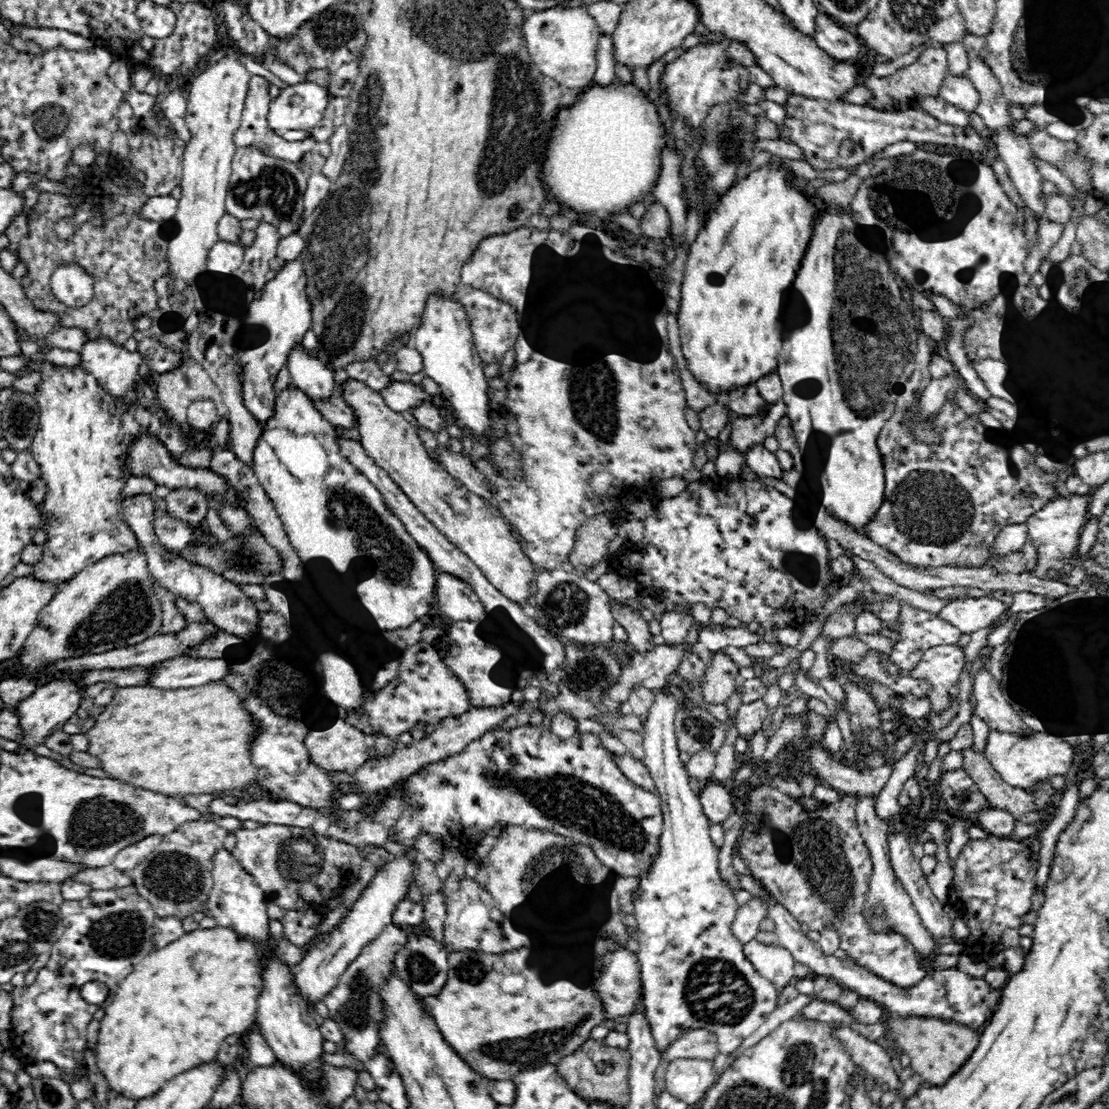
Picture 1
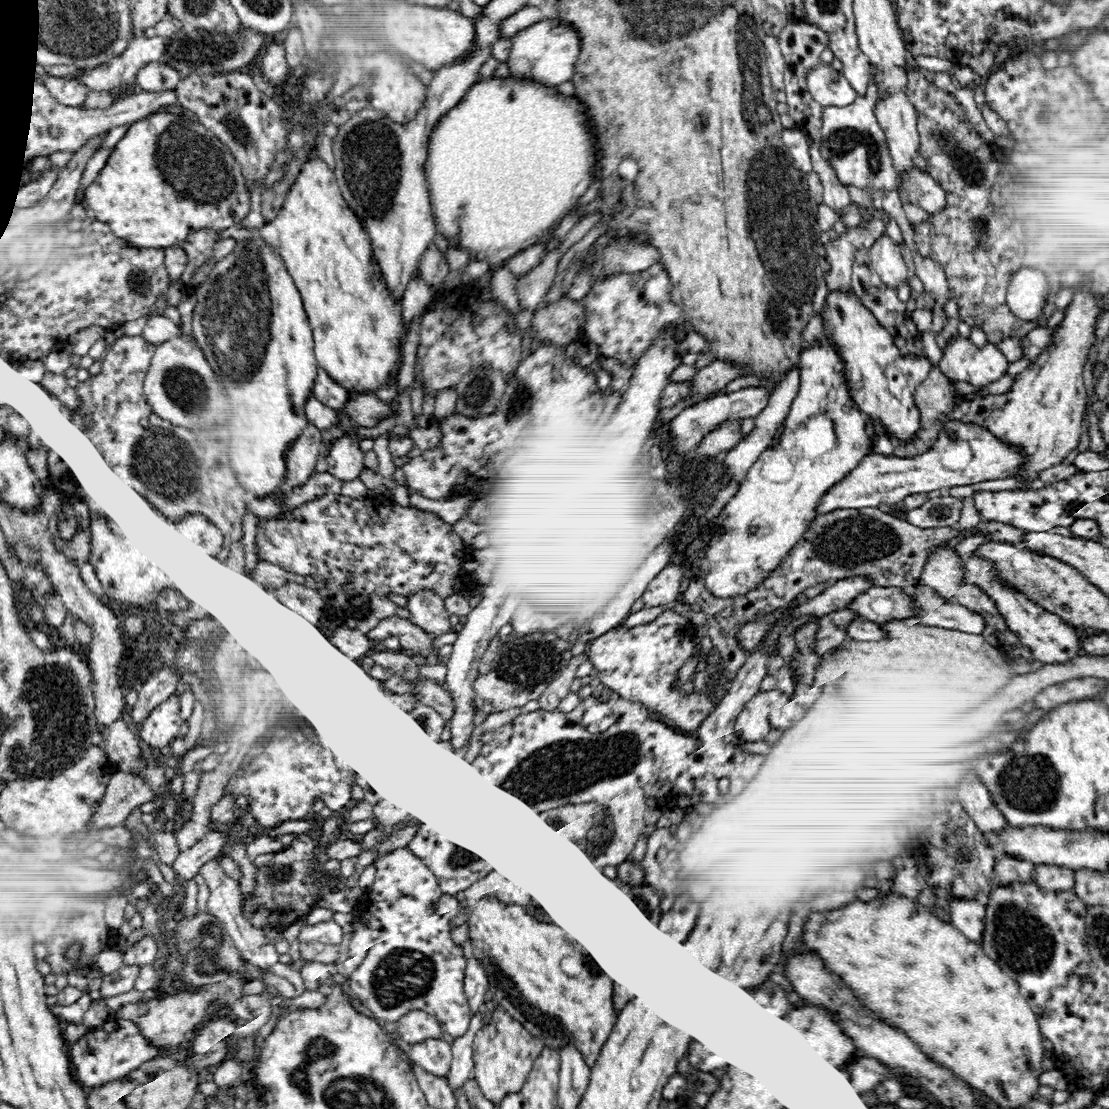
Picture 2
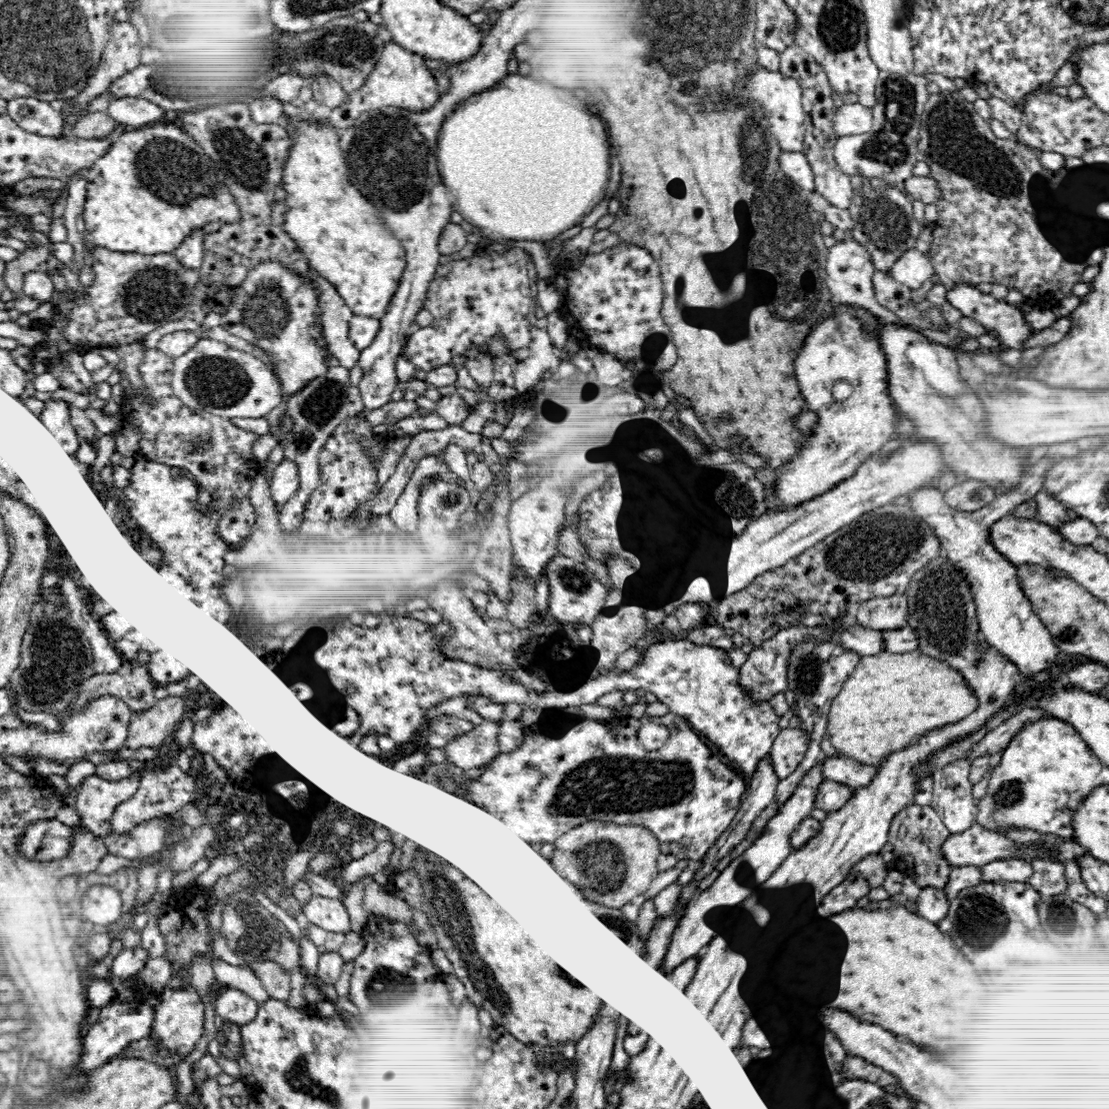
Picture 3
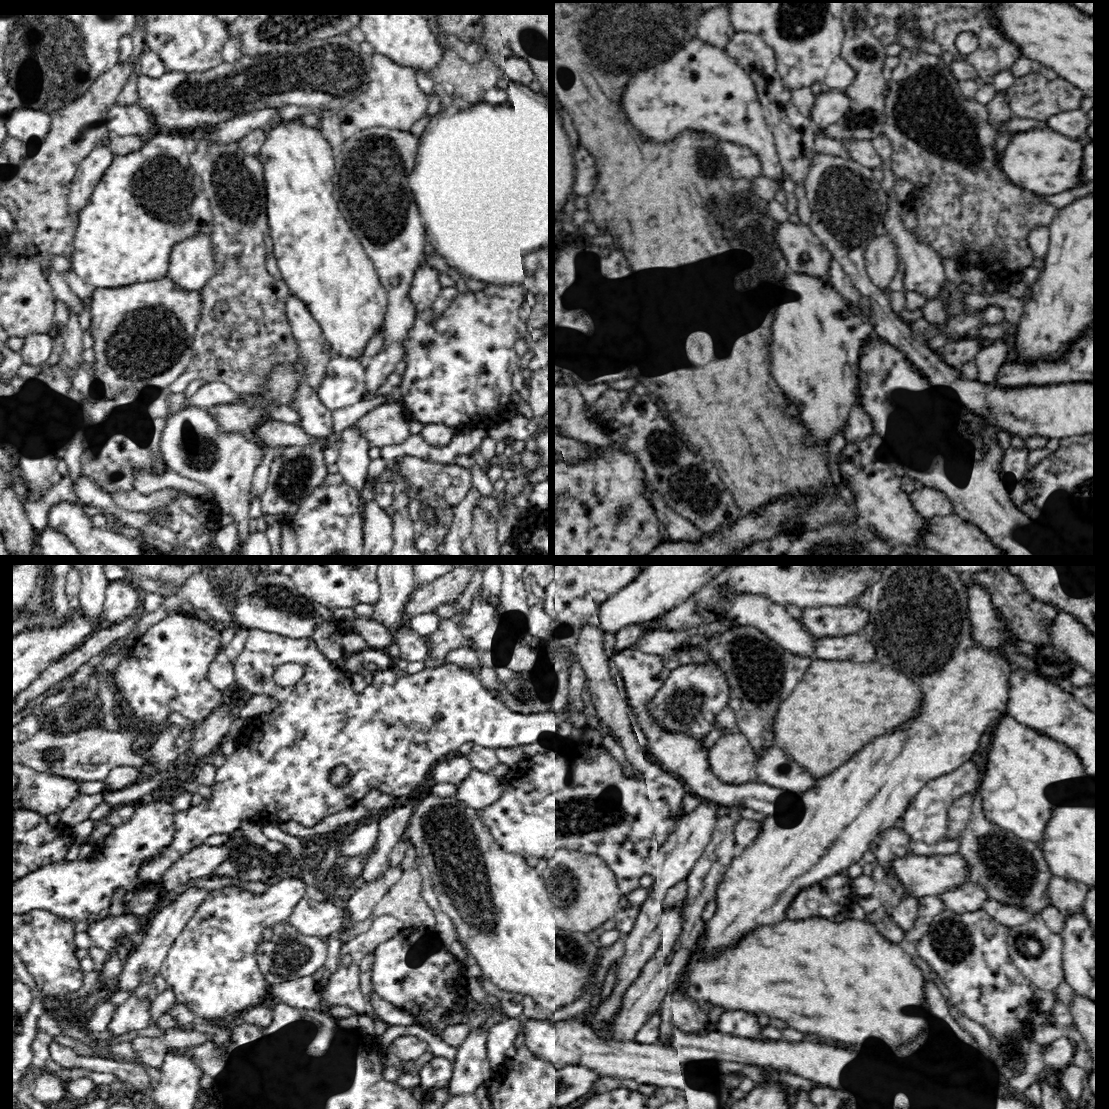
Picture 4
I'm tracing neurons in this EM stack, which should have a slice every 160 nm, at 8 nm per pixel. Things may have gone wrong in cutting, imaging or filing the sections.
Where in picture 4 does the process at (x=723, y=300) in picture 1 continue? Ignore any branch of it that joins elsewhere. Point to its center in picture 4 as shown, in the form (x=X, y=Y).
(x=325, y=265)

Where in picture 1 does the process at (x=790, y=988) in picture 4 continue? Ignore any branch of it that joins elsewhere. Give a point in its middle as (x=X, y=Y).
(x=169, y=1013)

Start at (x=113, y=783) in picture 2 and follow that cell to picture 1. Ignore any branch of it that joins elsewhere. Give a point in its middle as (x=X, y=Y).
(x=998, y=794)

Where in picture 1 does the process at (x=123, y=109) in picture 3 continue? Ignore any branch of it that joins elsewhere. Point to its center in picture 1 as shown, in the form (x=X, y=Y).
(x=958, y=91)

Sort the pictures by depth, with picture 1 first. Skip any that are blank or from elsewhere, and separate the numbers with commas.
1, 2, 3, 4

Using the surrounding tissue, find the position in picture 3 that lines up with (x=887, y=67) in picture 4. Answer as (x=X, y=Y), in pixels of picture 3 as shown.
(x=918, y=92)

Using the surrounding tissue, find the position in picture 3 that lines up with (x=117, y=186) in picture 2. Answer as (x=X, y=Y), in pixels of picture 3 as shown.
(x=107, y=209)

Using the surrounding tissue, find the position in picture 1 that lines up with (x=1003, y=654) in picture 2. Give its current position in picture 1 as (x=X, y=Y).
(x=110, y=708)

